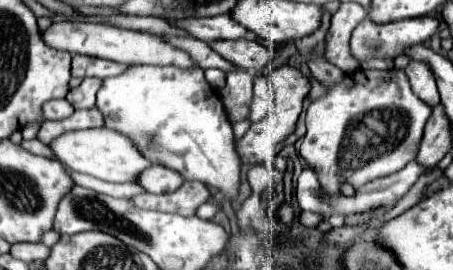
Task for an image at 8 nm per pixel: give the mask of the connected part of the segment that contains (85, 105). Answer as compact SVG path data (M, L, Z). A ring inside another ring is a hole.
M91 77L91 79L83 79L79 87L71 89L67 93L67 101L75 107L75 109L91 109L95 107L95 95L101 87L101 79L97 77Z

